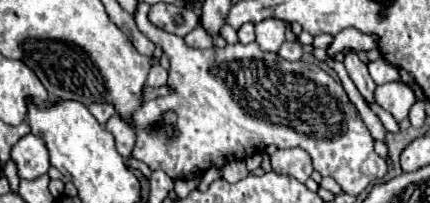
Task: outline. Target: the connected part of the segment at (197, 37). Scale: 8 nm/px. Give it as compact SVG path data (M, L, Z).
M196 27L194 31L190 31L186 37L184 37L186 45L188 47L198 47L198 49L208 49L214 45L214 39L210 33L206 33L206 29L202 27Z

